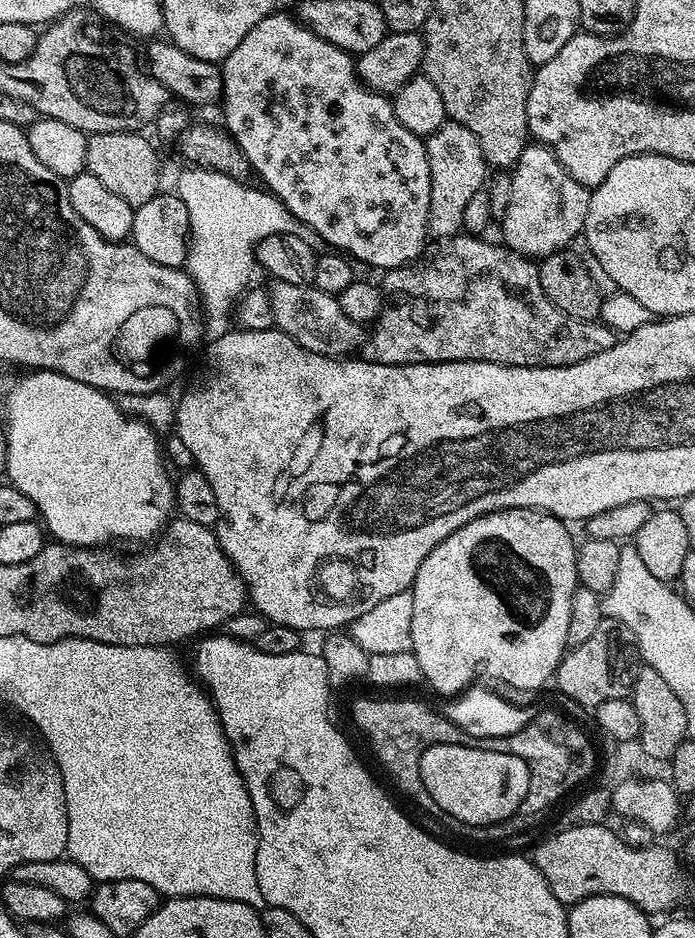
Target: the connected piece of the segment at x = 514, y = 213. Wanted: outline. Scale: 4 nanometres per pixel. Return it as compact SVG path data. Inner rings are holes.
M529 142L524 147L518 162L511 169L510 202L506 205L503 219L498 226L504 231L503 243L520 256L529 258L543 258L552 252L558 252L569 247L571 239L584 231L586 214L588 213L589 189L584 188L558 162L556 155L546 145Z

